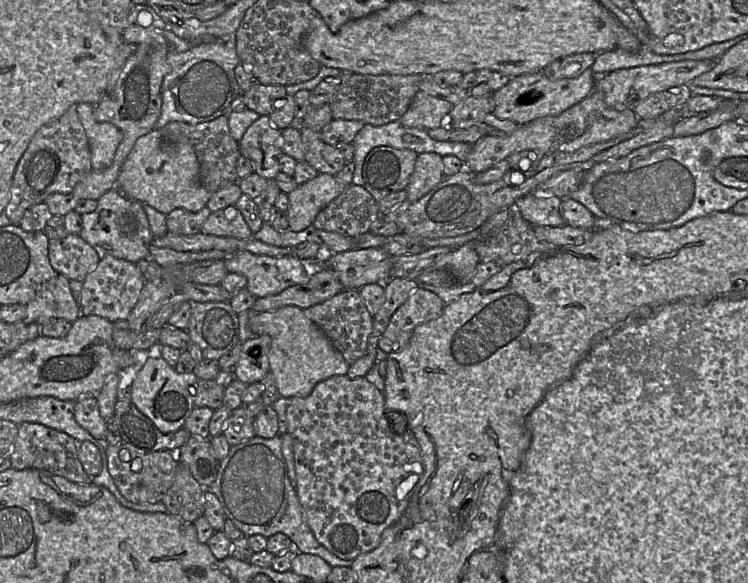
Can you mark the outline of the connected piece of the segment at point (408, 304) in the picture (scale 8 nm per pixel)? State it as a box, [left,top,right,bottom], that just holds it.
[378,288,445,354]

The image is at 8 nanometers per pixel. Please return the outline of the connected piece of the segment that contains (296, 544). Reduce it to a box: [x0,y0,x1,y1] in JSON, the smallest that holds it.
[206,397,351,567]

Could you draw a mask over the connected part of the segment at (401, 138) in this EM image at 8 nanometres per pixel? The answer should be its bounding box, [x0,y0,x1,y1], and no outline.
[352,120,472,186]

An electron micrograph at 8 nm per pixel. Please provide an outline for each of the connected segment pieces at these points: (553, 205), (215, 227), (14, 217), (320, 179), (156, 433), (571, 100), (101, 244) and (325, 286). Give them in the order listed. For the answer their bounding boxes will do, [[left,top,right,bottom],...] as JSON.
[[514,194,565,227],[200,205,253,239],[4,105,92,225],[286,173,346,232],[113,400,191,452],[491,68,596,125],[79,189,154,263],[252,266,345,312]]

